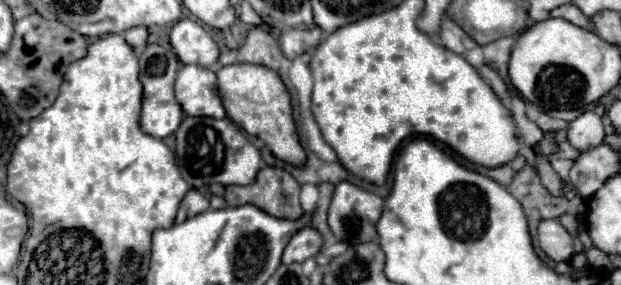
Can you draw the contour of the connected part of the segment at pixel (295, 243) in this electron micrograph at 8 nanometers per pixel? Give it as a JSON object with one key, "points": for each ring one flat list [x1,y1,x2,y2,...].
{"points":[[309,226,301,228,285,246,283,264,305,262,307,258,313,258,319,250,321,250,321,234]]}

